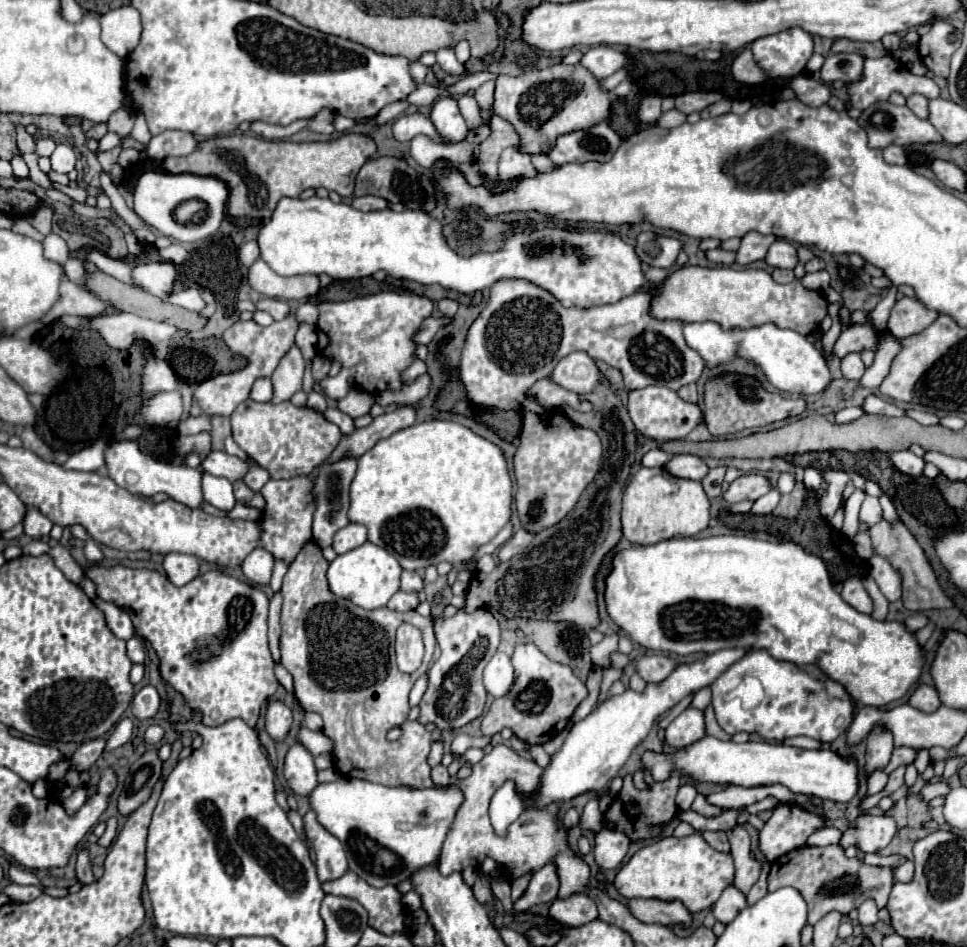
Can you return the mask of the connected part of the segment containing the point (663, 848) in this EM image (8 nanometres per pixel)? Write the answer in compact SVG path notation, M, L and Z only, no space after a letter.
M699 833L689 837L663 837L641 847L617 873L615 887L627 897L681 901L691 913L711 909L725 887L733 881L733 859L729 853L715 851Z

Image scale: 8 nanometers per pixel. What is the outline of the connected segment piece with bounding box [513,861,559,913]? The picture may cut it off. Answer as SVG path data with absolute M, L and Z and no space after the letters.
M551 861L533 875L525 895L513 903L513 909L521 913L535 903L553 901L557 897L557 891L559 891L559 875L555 873L555 863Z

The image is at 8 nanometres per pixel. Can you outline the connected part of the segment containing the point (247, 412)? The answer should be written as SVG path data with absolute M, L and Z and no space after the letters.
M247 399L231 413L231 429L235 443L263 469L267 469L271 479L309 475L319 463L323 463L323 459L327 459L327 455L331 455L343 437L339 427L327 421L325 415L309 407L295 407L289 401L273 405Z

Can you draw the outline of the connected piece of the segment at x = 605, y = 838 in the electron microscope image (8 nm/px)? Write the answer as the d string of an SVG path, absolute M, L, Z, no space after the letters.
M603 829L601 833L597 833L595 837L595 861L601 869L615 869L623 857L627 855L631 841L625 833L615 831L615 829Z

